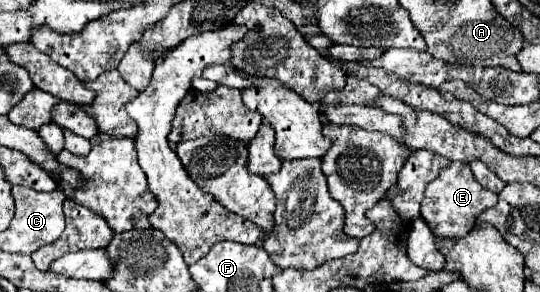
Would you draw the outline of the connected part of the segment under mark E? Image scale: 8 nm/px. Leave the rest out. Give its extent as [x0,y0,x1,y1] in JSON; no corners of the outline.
[422,161,498,239]

